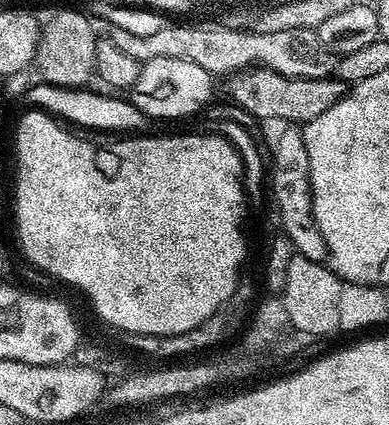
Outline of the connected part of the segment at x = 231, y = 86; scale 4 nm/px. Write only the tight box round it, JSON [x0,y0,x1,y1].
[226,67,348,126]

